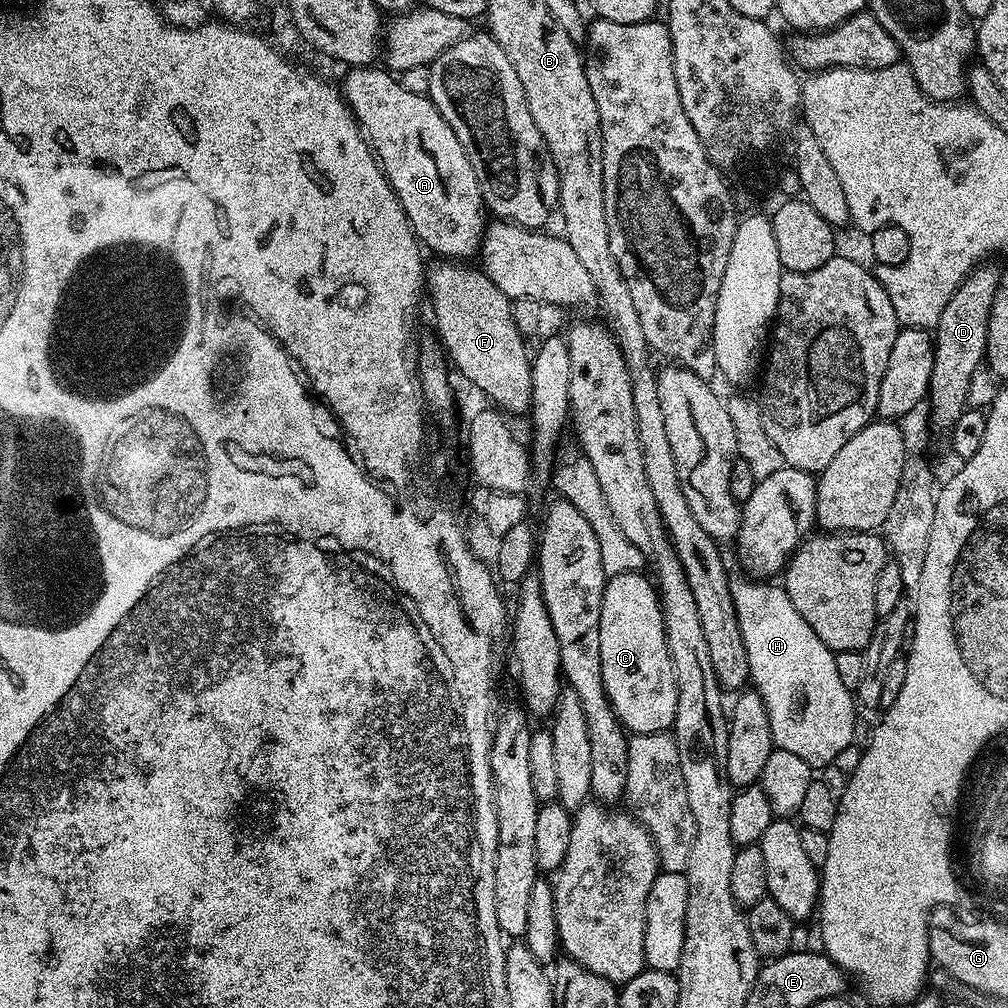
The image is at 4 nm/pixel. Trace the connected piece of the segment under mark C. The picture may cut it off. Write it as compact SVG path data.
M643 571L608 576L602 594L602 686L620 723L632 734L666 732L678 714L678 682L664 633L656 585Z

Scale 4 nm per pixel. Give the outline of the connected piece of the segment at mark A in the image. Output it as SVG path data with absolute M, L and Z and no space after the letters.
M352 66L345 71L348 73L344 76L344 84L342 83L344 103L352 109L356 123L360 125L380 167L384 170L388 185L395 190L416 239L427 251L429 248L430 251L437 252L437 257L457 262L467 261L467 256L475 257L479 253L486 227L480 183L474 174L474 166L470 166L470 158L466 158L466 150L462 150L462 142L458 142L454 130L450 130L446 118L442 118L431 99L419 90L406 90L391 71L376 67Z

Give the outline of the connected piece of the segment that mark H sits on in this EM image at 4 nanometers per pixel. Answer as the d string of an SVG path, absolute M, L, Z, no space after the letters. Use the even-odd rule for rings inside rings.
M722 546L719 554L722 566L727 570L730 594L734 600L735 613L738 614L743 645L746 646L750 664L749 679L767 708L773 745L797 755L814 770L822 770L835 763L838 760L836 758L851 747L852 732L858 723L856 700L853 691L839 677L836 655L810 629L781 585L748 579L747 573L742 571L735 547Z

